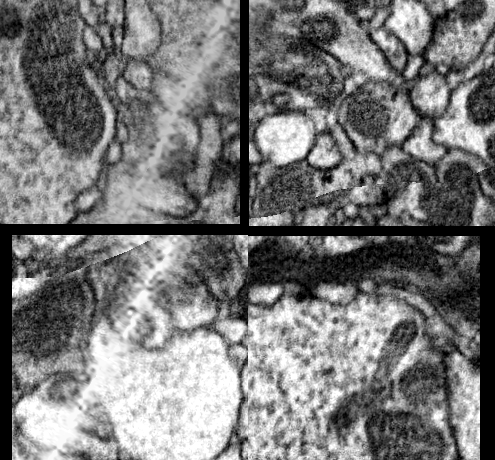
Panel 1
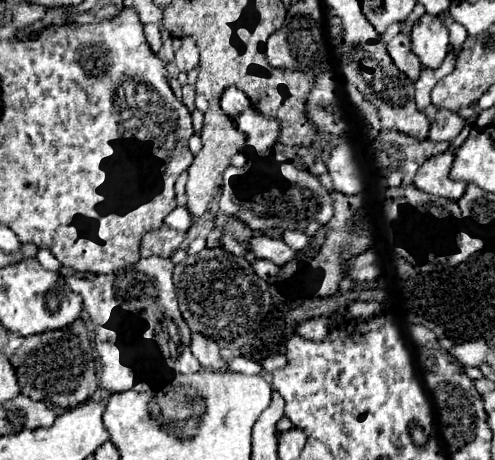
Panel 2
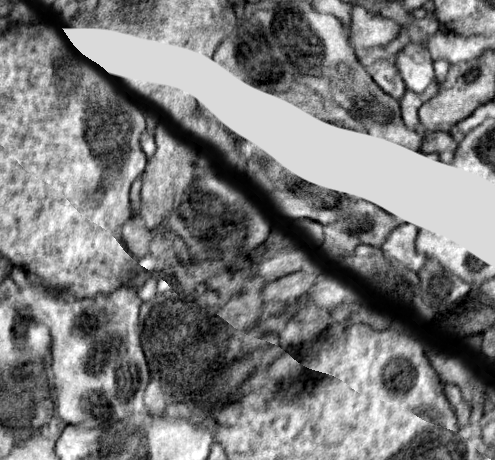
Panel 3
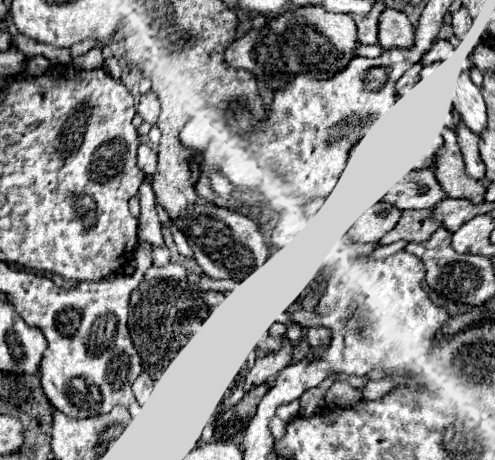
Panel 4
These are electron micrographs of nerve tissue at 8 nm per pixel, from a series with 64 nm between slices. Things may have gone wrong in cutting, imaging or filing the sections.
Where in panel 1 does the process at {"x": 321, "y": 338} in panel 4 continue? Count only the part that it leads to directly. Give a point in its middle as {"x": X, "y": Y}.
{"x": 338, "y": 241}

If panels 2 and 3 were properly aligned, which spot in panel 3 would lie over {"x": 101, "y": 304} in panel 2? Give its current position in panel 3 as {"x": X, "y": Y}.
{"x": 69, "y": 329}

